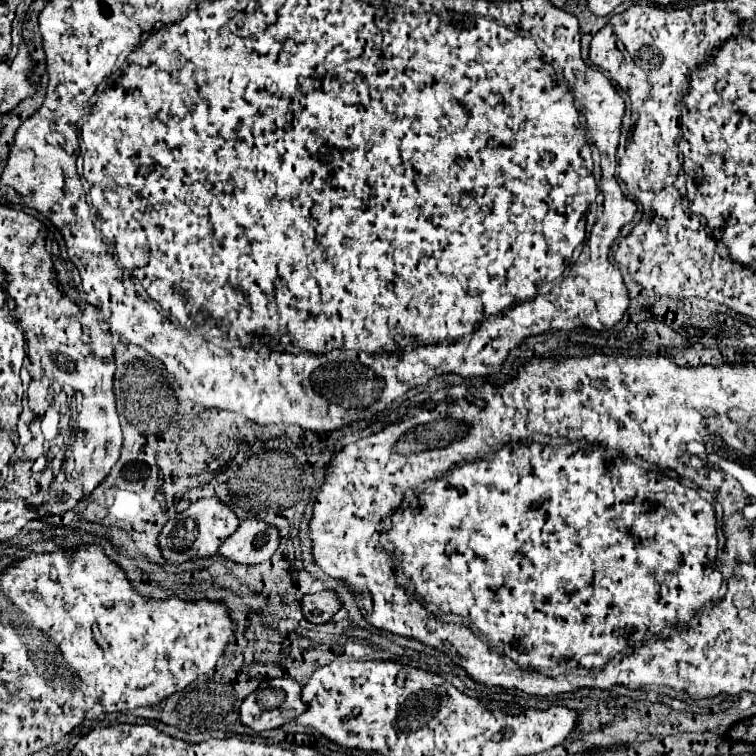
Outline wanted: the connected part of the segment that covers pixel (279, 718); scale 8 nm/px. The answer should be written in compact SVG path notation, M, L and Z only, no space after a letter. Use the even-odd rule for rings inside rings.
M294 679L264 681L244 699L240 707L240 719L258 733L282 727L308 709L308 703L304 703L300 695L302 687Z

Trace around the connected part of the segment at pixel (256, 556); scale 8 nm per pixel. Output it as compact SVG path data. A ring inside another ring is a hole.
M248 519L242 521L236 533L232 533L220 545L218 553L236 563L256 565L268 561L276 553L280 539L282 539L280 531L272 523L260 519Z

